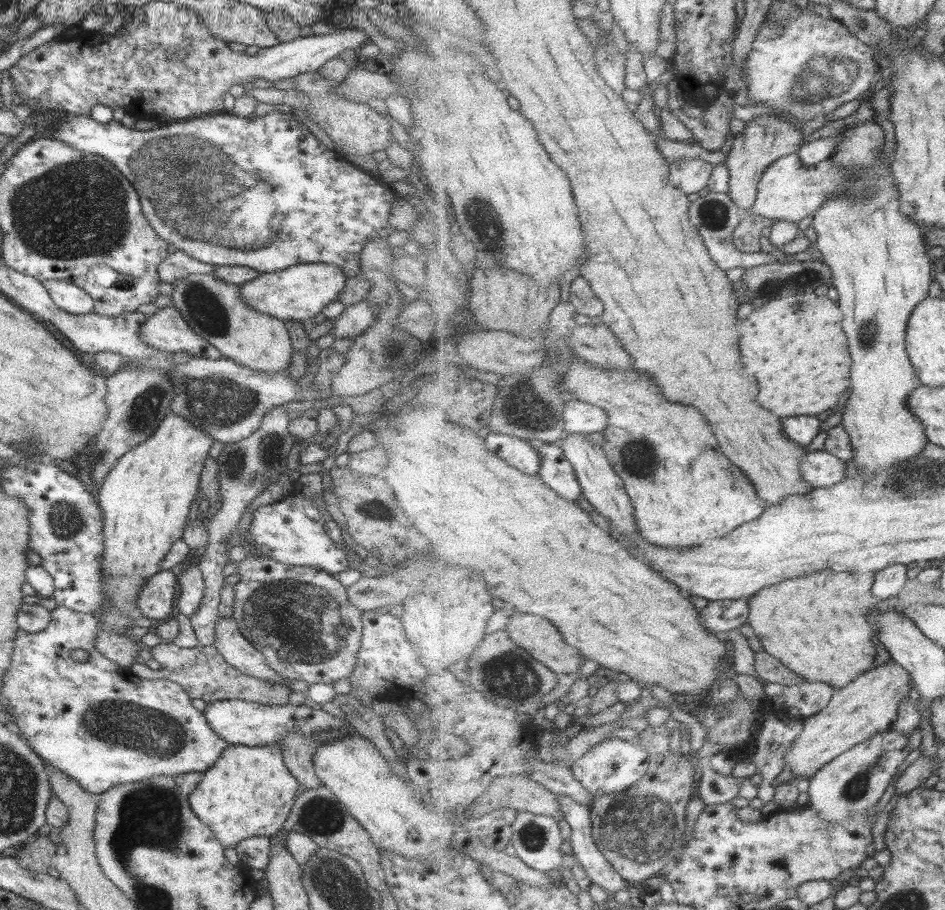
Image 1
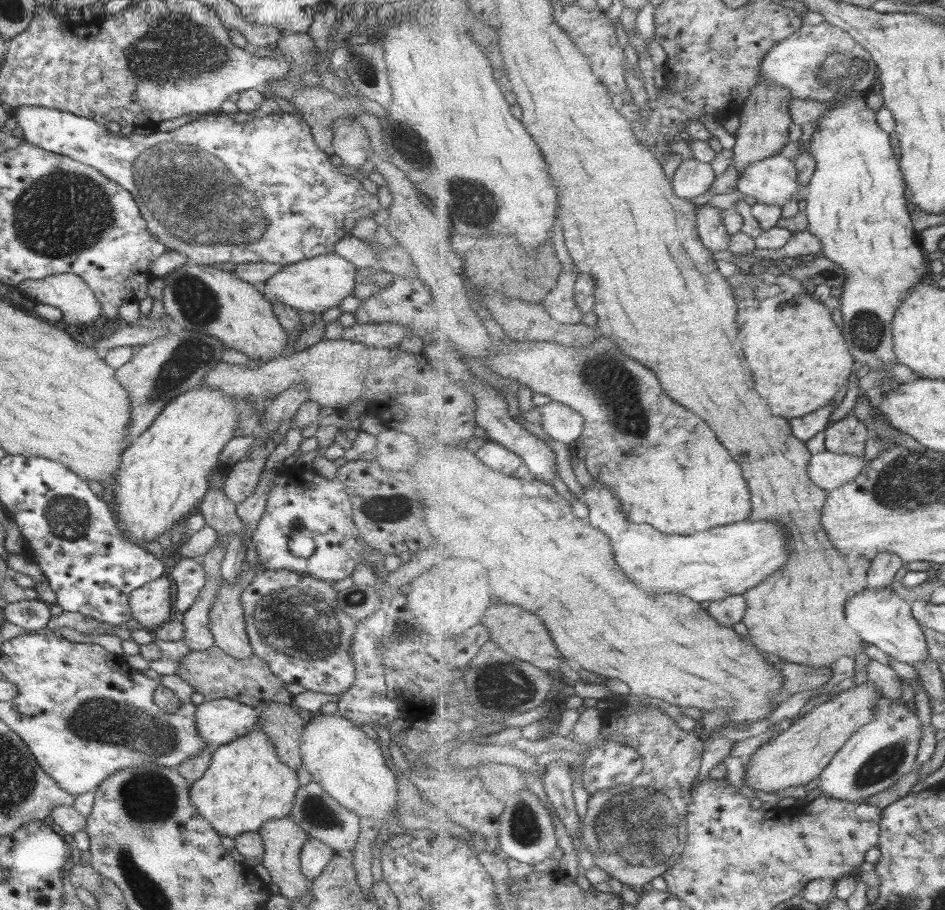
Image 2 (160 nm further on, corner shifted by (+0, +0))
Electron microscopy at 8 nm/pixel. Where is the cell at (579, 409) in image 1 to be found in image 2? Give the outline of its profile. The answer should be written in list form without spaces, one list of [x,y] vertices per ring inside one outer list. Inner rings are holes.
[[[551,401],[539,410],[543,415],[542,430],[559,442],[577,441],[585,430],[585,417],[567,404]]]

